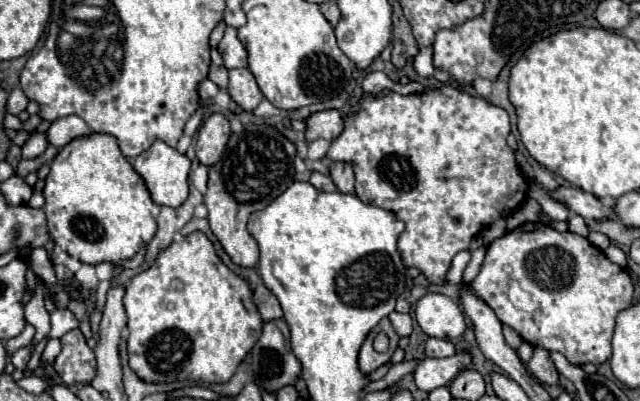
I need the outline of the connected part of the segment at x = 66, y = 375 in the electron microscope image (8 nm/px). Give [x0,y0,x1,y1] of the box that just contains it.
[55,330,95,384]

